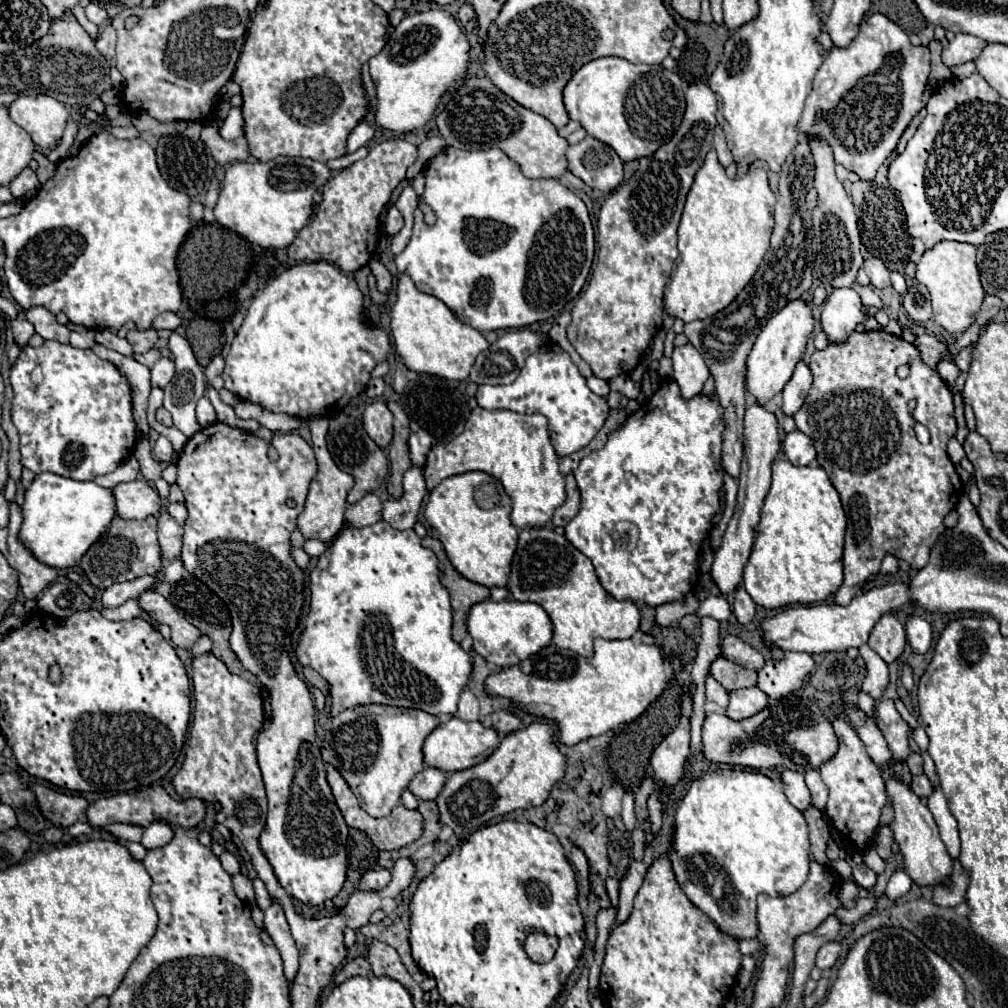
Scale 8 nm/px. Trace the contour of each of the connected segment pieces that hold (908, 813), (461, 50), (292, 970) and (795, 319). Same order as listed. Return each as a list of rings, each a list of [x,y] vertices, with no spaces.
[[[890,776],[886,778],[886,794],[892,802],[894,808],[894,820],[892,820],[892,830],[894,838],[900,844],[900,852],[904,854],[904,870],[910,874],[910,878],[920,884],[920,886],[930,886],[930,884],[940,884],[950,876],[952,870],[952,858],[948,856],[940,834],[938,826],[934,822],[934,816],[930,814],[928,806],[920,802],[920,798],[912,792],[908,784],[904,784],[900,778]]]
[[[428,10],[406,16],[388,38],[380,54],[370,58],[370,76],[376,84],[376,124],[394,132],[422,128],[434,114],[440,98],[462,78],[470,62],[470,42],[458,20],[446,10]]]
[[[274,902],[268,910],[266,910],[266,918],[264,918],[264,926],[270,934],[270,938],[274,940],[274,946],[278,948],[282,960],[284,960],[284,974],[288,984],[292,984],[296,972],[298,972],[298,948],[294,944],[294,938],[290,934],[284,910],[278,902]]]
[[[804,298],[788,302],[762,328],[762,332],[756,338],[756,344],[748,356],[748,374],[746,374],[746,390],[752,396],[756,396],[758,404],[766,404],[772,396],[780,394],[782,388],[788,384],[796,364],[802,360],[802,356],[806,352],[806,344],[808,344],[812,330],[814,330],[812,306]]]

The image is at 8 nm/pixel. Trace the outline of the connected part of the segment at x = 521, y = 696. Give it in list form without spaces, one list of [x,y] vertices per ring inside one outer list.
[[[632,638],[626,640],[594,640],[594,656],[582,658],[572,650],[562,650],[556,646],[548,646],[538,654],[530,656],[528,660],[504,668],[486,678],[486,692],[492,696],[504,696],[514,700],[520,708],[534,716],[544,716],[554,720],[560,728],[560,740],[566,746],[574,746],[586,738],[600,736],[620,724],[628,724],[636,720],[662,692],[668,688],[668,670],[662,650],[656,644],[642,644],[634,642]]]

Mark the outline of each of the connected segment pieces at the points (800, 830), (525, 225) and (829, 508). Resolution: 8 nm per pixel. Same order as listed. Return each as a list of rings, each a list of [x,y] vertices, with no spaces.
[[[718,768],[696,778],[676,810],[676,832],[670,848],[676,880],[690,902],[700,908],[724,934],[736,940],[752,940],[758,936],[756,896],[760,892],[772,896],[794,894],[808,878],[808,826],[800,810],[784,796],[782,782],[772,780],[760,770]]]
[[[448,146],[446,152],[436,154],[434,160],[428,164],[426,186],[424,186],[420,200],[434,210],[436,224],[426,226],[422,220],[422,212],[416,208],[412,238],[406,244],[406,248],[398,256],[394,256],[394,262],[402,274],[408,274],[412,278],[412,282],[416,284],[416,288],[420,292],[426,292],[426,294],[440,298],[456,314],[458,320],[462,320],[462,322],[466,322],[466,324],[470,324],[482,332],[484,330],[502,330],[502,328],[524,328],[524,326],[530,326],[534,322],[542,322],[542,320],[550,320],[550,318],[558,316],[560,310],[570,300],[574,300],[578,296],[578,292],[582,290],[582,286],[588,278],[588,272],[590,272],[592,258],[594,258],[594,230],[590,224],[586,204],[572,190],[562,186],[558,180],[552,180],[552,178],[550,180],[530,180],[530,178],[526,178],[522,174],[520,166],[514,160],[510,160],[500,148],[472,152],[472,150],[460,150],[460,148]]]
[[[788,460],[772,464],[772,488],[766,494],[760,524],[756,528],[756,542],[750,560],[744,568],[744,586],[752,600],[768,610],[790,604],[824,602],[842,586],[842,548],[846,532],[846,514],[836,488],[820,466],[794,466]]]

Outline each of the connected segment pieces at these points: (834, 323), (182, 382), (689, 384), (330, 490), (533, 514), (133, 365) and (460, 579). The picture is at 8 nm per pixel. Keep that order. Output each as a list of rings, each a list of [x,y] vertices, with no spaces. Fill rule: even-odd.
[[[836,288],[822,306],[822,328],[830,342],[844,342],[848,334],[864,322],[860,294],[854,288]]]
[[[174,332],[168,340],[168,348],[170,352],[174,354],[174,362],[176,362],[176,376],[174,380],[164,388],[164,408],[172,414],[172,420],[174,420],[174,426],[178,430],[182,430],[188,438],[194,436],[198,430],[200,430],[200,424],[196,422],[196,402],[204,396],[206,392],[206,378],[204,378],[204,370],[202,366],[196,362],[194,354],[192,354],[192,348],[188,344],[186,338],[182,338],[178,332]]]
[[[676,346],[672,352],[672,362],[674,362],[674,380],[678,382],[682,396],[692,398],[702,392],[706,378],[710,376],[708,366],[700,352],[692,346]]]
[[[314,416],[308,420],[308,428],[312,432],[312,448],[314,454],[318,458],[318,474],[310,484],[310,492],[306,498],[306,506],[304,512],[298,516],[298,530],[304,534],[304,538],[316,538],[322,542],[332,542],[334,536],[338,536],[338,532],[344,526],[344,510],[346,510],[346,494],[350,492],[354,480],[352,476],[348,476],[346,472],[342,472],[328,448],[326,448],[326,430],[328,430],[328,418],[326,416]]]
[[[476,408],[458,438],[436,444],[430,450],[422,470],[428,490],[436,488],[444,478],[462,472],[482,470],[496,476],[512,498],[512,524],[516,528],[546,526],[552,520],[554,510],[566,500],[564,476],[558,470],[558,454],[550,444],[548,418],[542,414]]]
[[[94,346],[94,352],[104,358],[110,360],[120,372],[122,376],[126,376],[126,380],[130,382],[132,388],[132,406],[134,406],[134,418],[138,424],[138,436],[140,438],[148,438],[148,420],[146,420],[146,408],[148,408],[148,396],[150,396],[150,368],[146,368],[144,364],[136,362],[134,358],[122,356],[114,350],[108,350],[104,346]]]
[[[426,536],[422,540],[422,544],[430,550],[436,552],[438,556],[438,568],[440,568],[440,582],[450,590],[450,598],[452,598],[452,610],[454,610],[454,628],[452,628],[452,638],[456,642],[462,642],[466,636],[468,636],[468,630],[466,630],[466,618],[468,618],[468,612],[470,608],[476,604],[476,602],[482,602],[482,600],[488,600],[490,598],[490,590],[486,586],[480,586],[476,582],[470,582],[466,580],[448,560],[446,552],[444,552],[444,546],[440,544],[440,540],[432,538],[432,536]]]

